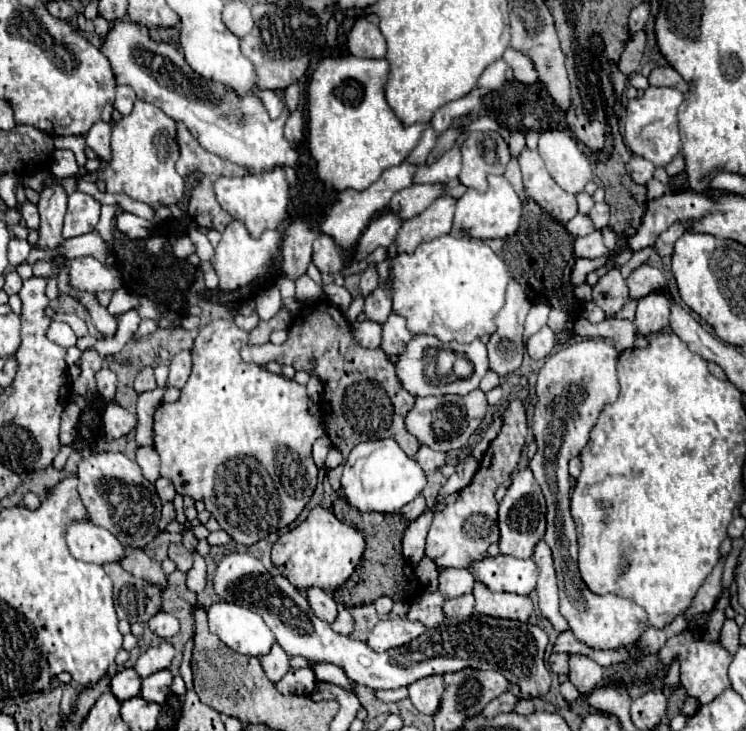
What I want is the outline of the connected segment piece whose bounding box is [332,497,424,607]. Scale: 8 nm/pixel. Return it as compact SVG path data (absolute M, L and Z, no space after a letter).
M338 497L332 507L334 515L360 529L366 539L366 551L362 555L362 561L358 563L354 575L334 593L334 599L346 607L352 605L366 605L374 603L378 597L388 595L392 601L402 601L402 603L414 603L422 593L424 585L420 585L414 567L402 557L402 533L408 527L408 519L402 517L400 513L362 513L356 507L348 505L344 497Z

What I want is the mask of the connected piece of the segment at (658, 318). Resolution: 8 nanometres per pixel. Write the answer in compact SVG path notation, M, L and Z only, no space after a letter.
M654 291L638 299L638 311L634 317L636 331L640 335L656 333L668 325L668 315L672 307L672 297L668 291Z

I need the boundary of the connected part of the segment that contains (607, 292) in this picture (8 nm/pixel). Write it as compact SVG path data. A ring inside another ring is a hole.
M618 267L608 269L608 273L598 279L592 289L592 301L606 313L606 317L612 317L622 309L622 305L628 301L628 287Z

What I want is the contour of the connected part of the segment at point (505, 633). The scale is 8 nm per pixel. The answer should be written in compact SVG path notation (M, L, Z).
M230 553L226 555L216 573L214 573L214 591L230 603L238 603L246 609L256 611L264 623L272 629L278 645L288 653L288 655L300 655L304 659L316 659L316 661L328 661L334 663L338 667L344 669L344 673L360 683L366 685L370 689L398 689L398 687L408 687L410 683L422 679L422 677L430 677L430 675L446 675L446 673L454 673L454 671L462 671L466 667L472 669L494 669L498 673L502 673L512 685L518 685L520 691L524 695L530 697L544 697L546 691L550 689L550 671L546 669L546 661L544 661L544 653L548 647L548 635L546 631L542 631L538 625L532 623L522 623L522 621L510 621L510 619L496 619L496 617L488 617L488 615L472 615L468 619L446 619L442 625L428 629L426 633L422 633L418 639L410 641L408 645L402 647L394 647L390 651L384 653L376 653L372 651L366 643L348 639L344 635L336 635L328 623L320 621L314 611L310 609L304 593L294 587L286 577L282 575L272 575L264 569L264 565L260 563L260 559L252 557L250 553Z

